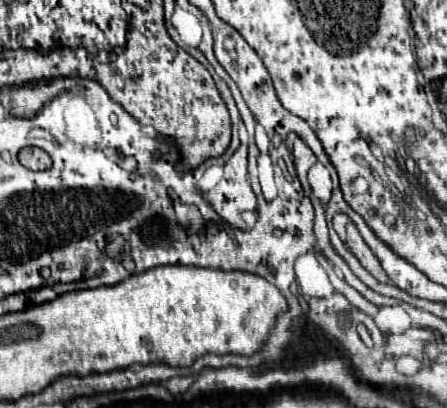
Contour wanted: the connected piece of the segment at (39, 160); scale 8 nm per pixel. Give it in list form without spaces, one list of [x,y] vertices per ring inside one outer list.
[[[23,148],[19,152],[19,162],[29,170],[49,170],[53,164],[49,154],[45,154],[41,148]]]

